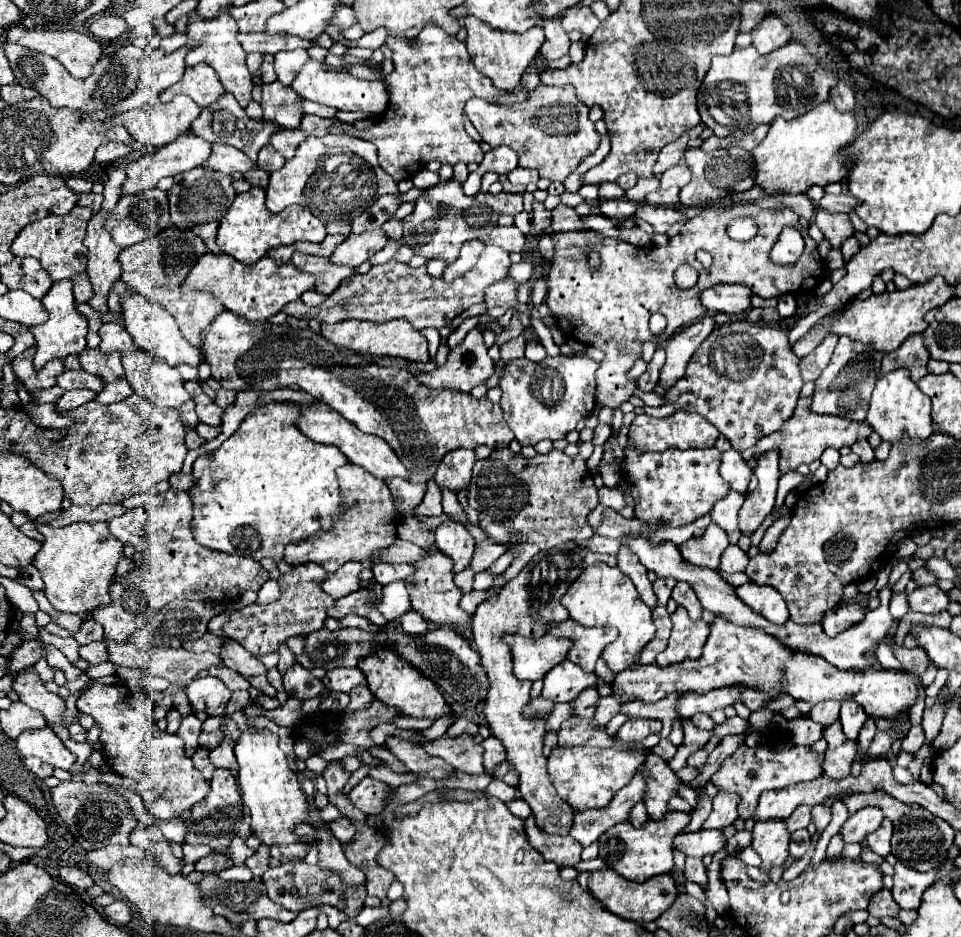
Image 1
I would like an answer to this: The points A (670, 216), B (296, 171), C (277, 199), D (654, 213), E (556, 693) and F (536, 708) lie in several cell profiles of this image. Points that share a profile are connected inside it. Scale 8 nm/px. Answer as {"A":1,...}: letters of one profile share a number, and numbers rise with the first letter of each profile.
{"A":1,"B":2,"C":2,"D":1,"E":3,"F":4}

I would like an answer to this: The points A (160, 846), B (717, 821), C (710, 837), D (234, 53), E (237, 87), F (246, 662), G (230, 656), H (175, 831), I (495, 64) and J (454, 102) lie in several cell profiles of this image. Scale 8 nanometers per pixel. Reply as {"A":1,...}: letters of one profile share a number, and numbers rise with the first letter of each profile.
{"A":1,"B":2,"C":3,"D":4,"E":4,"F":5,"G":5,"H":6,"I":7,"J":8}

